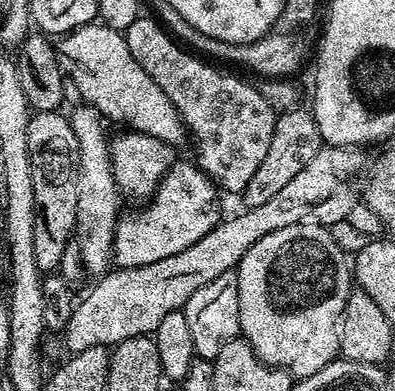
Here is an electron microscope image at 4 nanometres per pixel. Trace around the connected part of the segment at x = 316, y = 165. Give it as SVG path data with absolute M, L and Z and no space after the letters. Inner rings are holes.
M322 146L317 157L306 168L299 170L299 174L295 174L295 178L291 178L291 182L287 182L287 186L283 186L283 190L276 192L275 198L263 202L263 206L245 208L242 211L242 216L233 216L230 220L229 217L222 219L221 223L216 224L206 236L199 238L199 242L195 242L195 246L187 246L187 250L183 250L179 254L171 254L171 258L163 258L159 262L151 262L147 266L117 268L106 272L94 283L97 285L82 300L80 297L76 301L71 318L63 329L65 344L69 347L68 351L70 353L82 352L91 346L109 348L127 338L156 333L159 322L163 322L163 318L167 318L167 314L182 311L187 298L191 298L191 294L195 294L195 290L207 286L207 282L215 282L215 278L219 278L219 274L234 271L238 262L243 258L243 254L247 254L247 250L251 250L251 246L255 246L255 242L259 242L259 238L263 238L263 234L271 234L275 230L283 230L283 226L295 226L308 221L312 217L309 215L312 214L313 208L319 207L320 204L321 217L319 220L322 225L332 226L335 222L348 220L351 206L359 203L359 192L358 189L357 192L353 189L353 179L365 168L365 156L361 152L364 151L357 146L347 148Z

